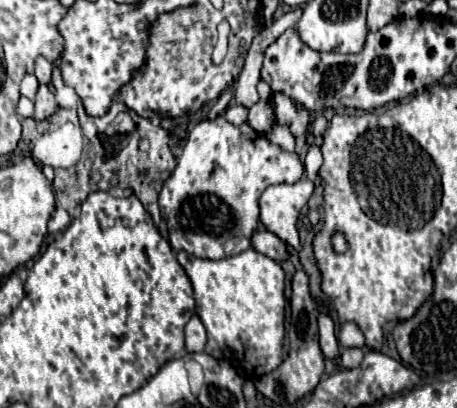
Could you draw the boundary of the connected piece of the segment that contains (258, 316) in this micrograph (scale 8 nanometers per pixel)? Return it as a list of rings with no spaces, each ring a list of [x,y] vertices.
[[[246,249],[240,255],[226,257],[220,261],[210,261],[210,259],[200,259],[194,257],[186,251],[178,251],[178,263],[184,267],[184,271],[190,277],[190,283],[194,287],[194,299],[196,299],[196,315],[202,319],[206,333],[208,333],[208,343],[206,343],[206,353],[224,359],[224,349],[228,349],[234,357],[234,361],[244,359],[244,371],[250,375],[264,375],[276,369],[284,357],[282,357],[282,339],[284,339],[284,271],[278,261],[272,261],[270,257]]]

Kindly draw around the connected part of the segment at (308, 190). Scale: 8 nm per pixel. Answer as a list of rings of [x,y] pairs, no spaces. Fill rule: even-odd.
[[[302,179],[298,183],[280,183],[268,187],[260,197],[260,221],[268,231],[278,235],[282,241],[300,249],[298,241],[298,215],[306,205],[314,189],[310,179]]]

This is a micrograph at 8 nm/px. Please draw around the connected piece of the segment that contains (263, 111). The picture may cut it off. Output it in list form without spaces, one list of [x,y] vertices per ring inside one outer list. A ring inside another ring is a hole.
[[[258,101],[258,103],[250,109],[248,125],[252,125],[252,129],[256,129],[256,133],[266,133],[266,131],[274,125],[274,115],[272,115],[270,103]]]

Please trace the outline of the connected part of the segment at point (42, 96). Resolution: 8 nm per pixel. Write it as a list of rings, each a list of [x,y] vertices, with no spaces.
[[[44,83],[38,87],[38,93],[36,93],[34,103],[36,103],[36,113],[34,113],[34,119],[36,119],[36,121],[42,121],[42,119],[50,117],[50,115],[58,109],[58,105],[56,105],[56,101],[54,101],[54,93],[52,93],[50,87],[44,85]]]

